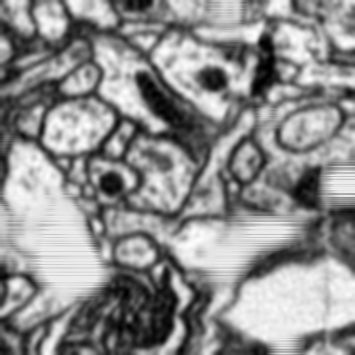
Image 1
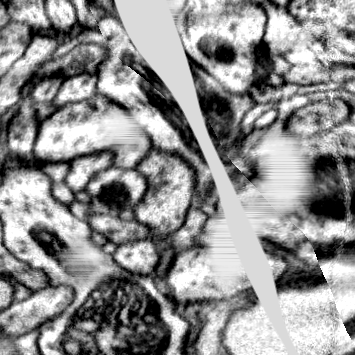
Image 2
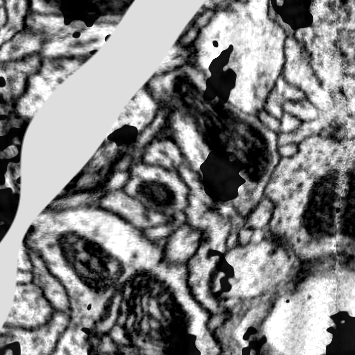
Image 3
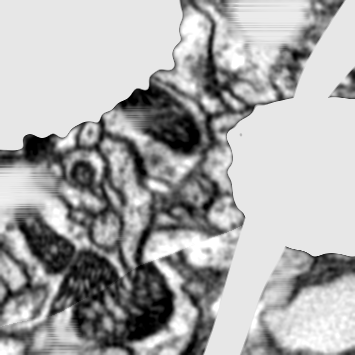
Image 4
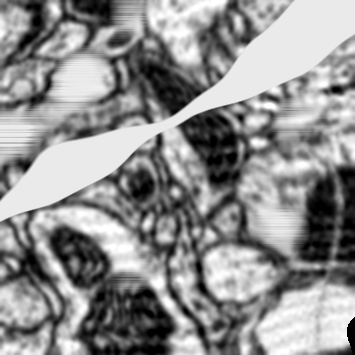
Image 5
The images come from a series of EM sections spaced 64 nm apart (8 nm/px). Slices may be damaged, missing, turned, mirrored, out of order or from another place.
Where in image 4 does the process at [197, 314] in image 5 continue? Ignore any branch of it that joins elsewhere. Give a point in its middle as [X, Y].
[122, 189]

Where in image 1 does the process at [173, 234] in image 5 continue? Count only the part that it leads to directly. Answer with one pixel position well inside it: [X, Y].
[139, 251]

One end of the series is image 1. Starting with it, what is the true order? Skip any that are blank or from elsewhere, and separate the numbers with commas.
1, 2, 4, 3, 5

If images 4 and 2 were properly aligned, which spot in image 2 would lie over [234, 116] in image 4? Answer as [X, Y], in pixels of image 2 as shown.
[273, 99]

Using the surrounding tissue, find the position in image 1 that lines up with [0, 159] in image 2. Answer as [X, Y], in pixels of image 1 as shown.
[10, 151]

